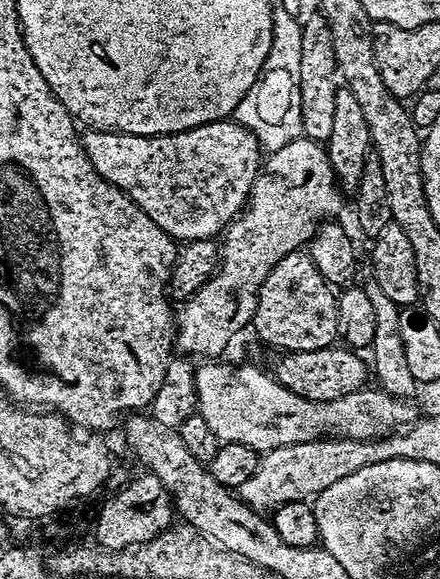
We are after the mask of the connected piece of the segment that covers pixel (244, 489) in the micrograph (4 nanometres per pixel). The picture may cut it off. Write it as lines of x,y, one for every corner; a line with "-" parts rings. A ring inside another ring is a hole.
330,437
274,448
261,456
261,465
236,490
237,494
241,501
259,513
271,512
284,502
315,498
331,484
355,473
356,461
352,461
352,445
358,442
356,439

